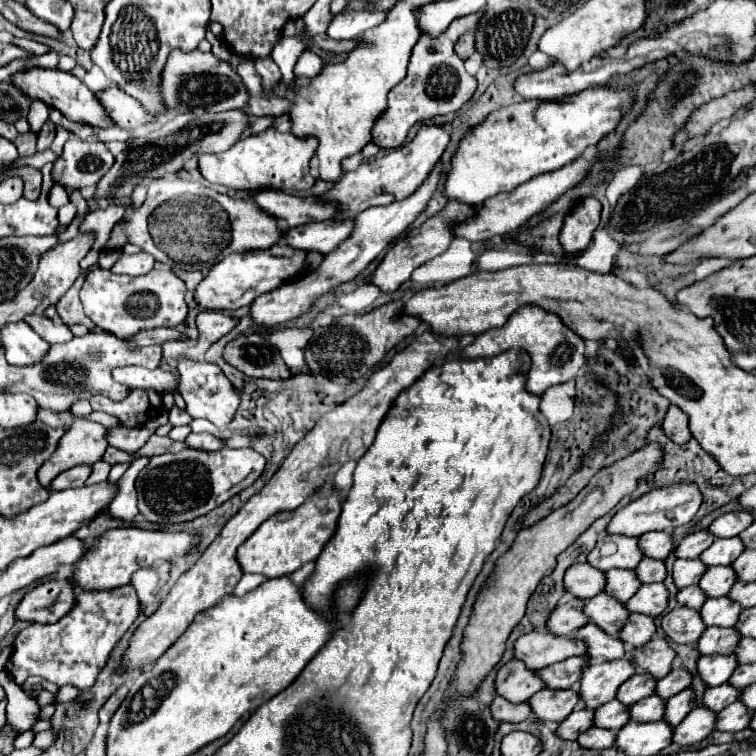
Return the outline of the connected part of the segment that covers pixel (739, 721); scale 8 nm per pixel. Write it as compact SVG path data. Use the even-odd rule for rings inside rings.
M735 702L735 704L727 706L723 712L717 714L715 730L721 730L721 732L739 732L739 730L747 728L747 720L749 718L751 718L751 712L747 712L747 708L743 708L743 704Z

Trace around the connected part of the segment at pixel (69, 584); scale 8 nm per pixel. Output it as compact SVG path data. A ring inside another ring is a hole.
M71 578L49 580L45 584L39 584L25 594L15 614L19 620L39 622L39 624L61 620L69 610L73 610L75 588L77 586Z

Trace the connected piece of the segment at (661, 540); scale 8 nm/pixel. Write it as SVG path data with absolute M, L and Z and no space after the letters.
M647 532L639 536L639 548L643 556L663 560L673 550L673 540L669 532Z

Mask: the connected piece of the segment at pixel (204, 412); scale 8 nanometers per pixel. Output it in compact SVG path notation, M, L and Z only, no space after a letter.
M181 358L179 376L181 376L179 392L187 402L185 410L191 414L191 418L205 418L211 424L215 424L217 428L225 428L233 420L241 398L239 398L239 392L233 388L233 384L223 376L223 372L215 364L193 362L193 360Z

